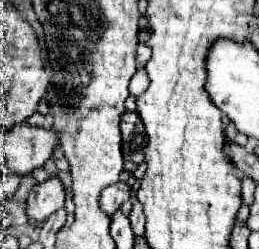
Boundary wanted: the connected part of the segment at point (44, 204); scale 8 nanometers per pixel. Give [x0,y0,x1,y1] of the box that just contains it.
[26,177,64,221]

